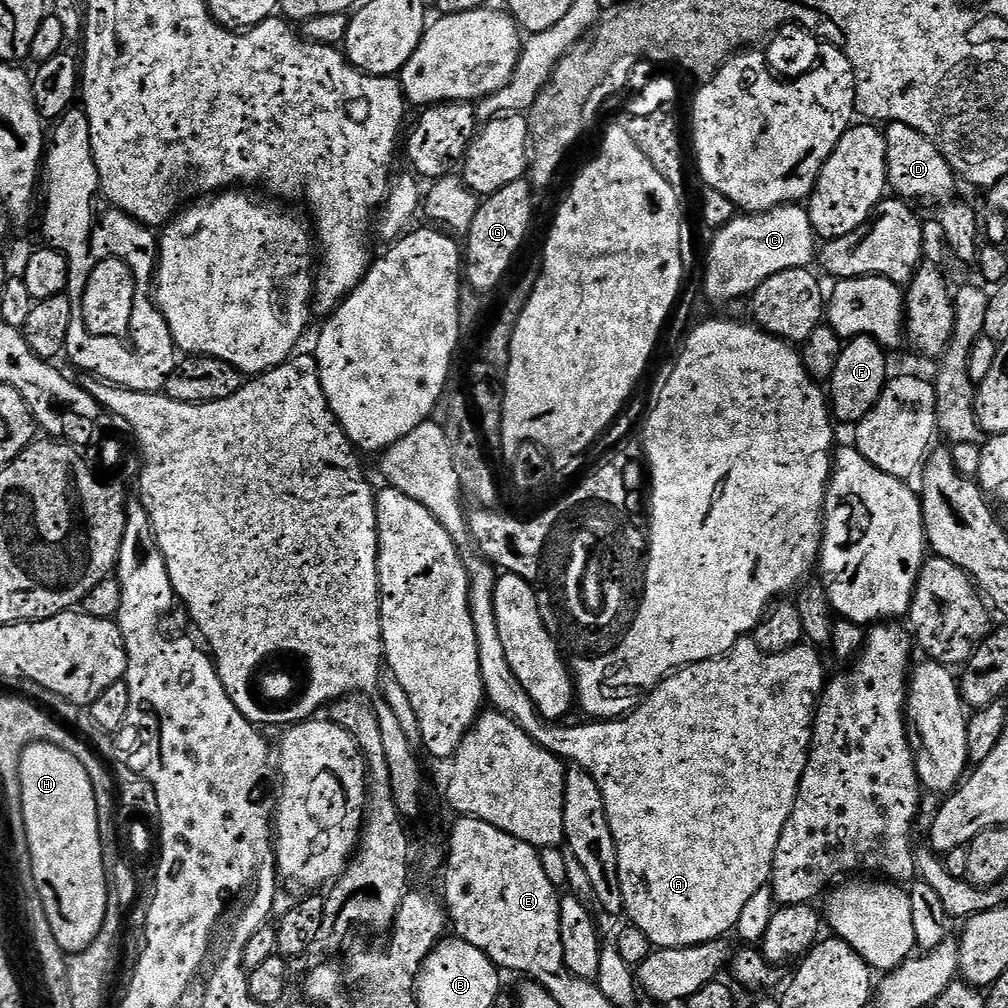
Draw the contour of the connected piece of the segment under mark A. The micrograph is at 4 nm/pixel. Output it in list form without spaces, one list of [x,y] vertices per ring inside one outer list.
[[[473,555],[465,559],[464,565],[468,571],[470,610],[474,618],[474,632],[478,634],[478,664],[487,703],[493,709],[514,718],[530,734],[530,738],[534,738],[543,748],[549,748],[561,758],[569,761],[572,759],[573,765],[585,768],[602,790],[606,818],[610,822],[610,834],[614,834],[614,846],[618,854],[618,878],[622,882],[624,912],[632,919],[629,921],[638,930],[642,930],[649,945],[656,948],[681,948],[727,937],[727,932],[731,933],[735,929],[738,914],[742,914],[747,900],[757,890],[765,888],[772,879],[774,850],[778,850],[778,838],[782,838],[782,830],[794,810],[798,786],[806,770],[808,751],[812,749],[812,723],[816,720],[816,706],[820,703],[820,695],[824,693],[826,683],[824,664],[819,656],[821,653],[812,646],[797,646],[785,652],[763,652],[756,645],[755,639],[745,638],[737,642],[724,656],[715,656],[713,660],[703,660],[697,664],[685,664],[683,668],[665,676],[627,716],[615,720],[584,722],[588,724],[580,725],[553,722],[544,719],[544,715],[534,706],[530,694],[526,694],[522,682],[518,682],[514,670],[510,670],[510,662],[506,659],[506,650],[502,646],[502,634],[498,634],[498,618],[494,610],[498,572],[484,556]]]

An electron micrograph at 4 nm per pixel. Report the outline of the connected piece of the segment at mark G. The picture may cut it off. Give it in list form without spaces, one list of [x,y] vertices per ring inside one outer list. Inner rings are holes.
[[[527,179],[515,180],[481,203],[474,222],[466,233],[466,280],[477,293],[484,294],[500,284],[500,279],[508,272],[516,251],[524,244],[528,231],[532,228],[532,215],[536,204],[532,201],[534,188]],[[469,264],[469,268],[468,268]]]

